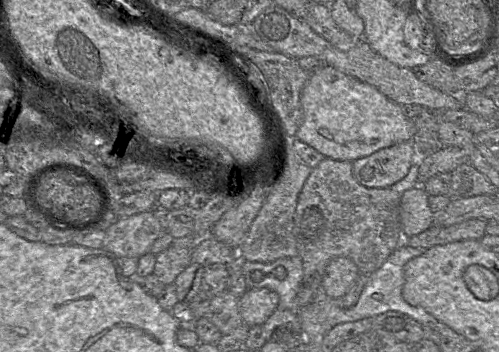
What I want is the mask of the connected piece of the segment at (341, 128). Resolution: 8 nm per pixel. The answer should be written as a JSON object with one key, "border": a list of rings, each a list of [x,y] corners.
{"border":[[[329,65],[309,74],[301,92],[303,121],[295,137],[325,157],[354,161],[413,139],[416,127],[405,114],[404,107],[374,86]]]}

